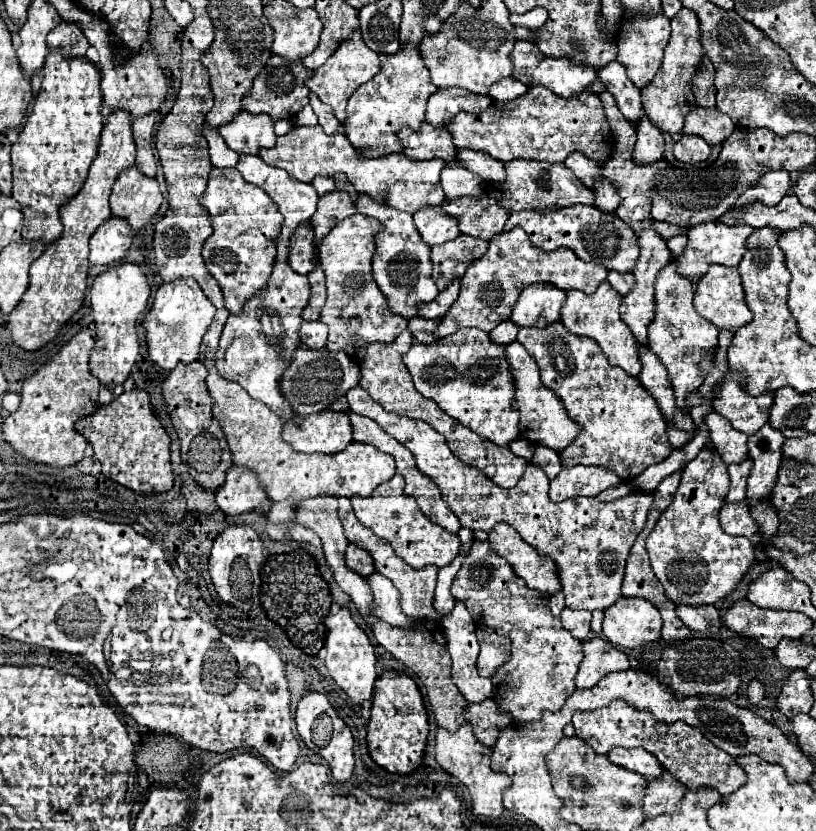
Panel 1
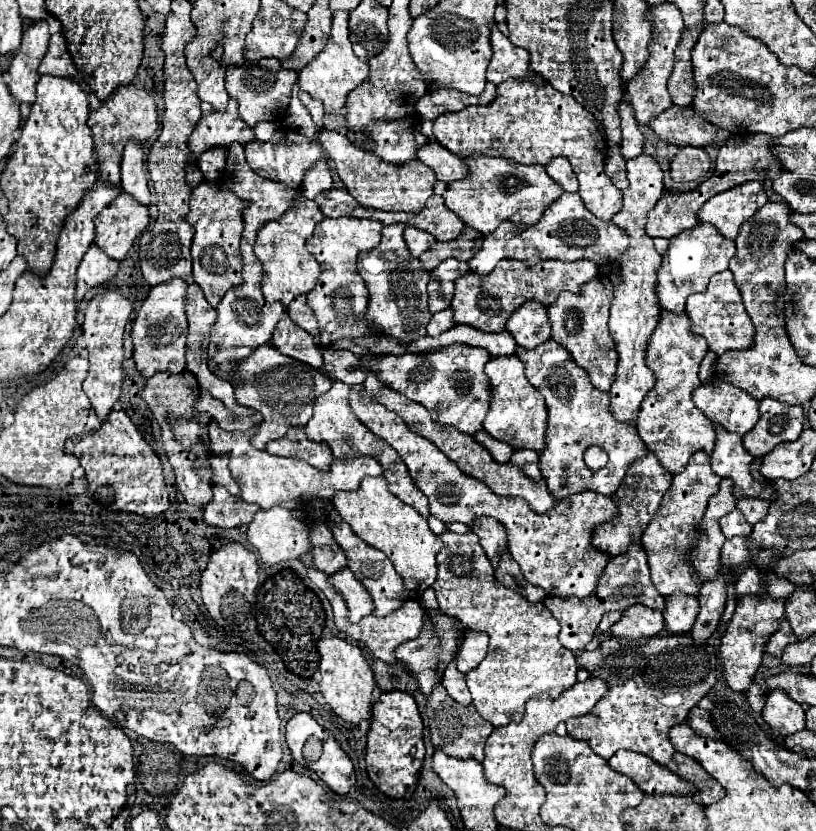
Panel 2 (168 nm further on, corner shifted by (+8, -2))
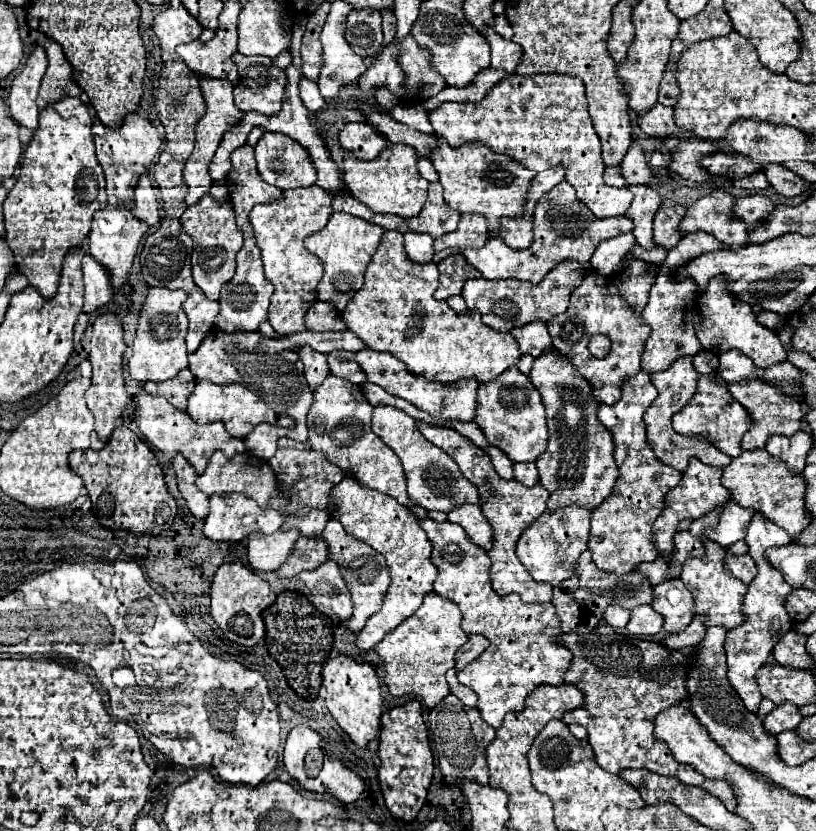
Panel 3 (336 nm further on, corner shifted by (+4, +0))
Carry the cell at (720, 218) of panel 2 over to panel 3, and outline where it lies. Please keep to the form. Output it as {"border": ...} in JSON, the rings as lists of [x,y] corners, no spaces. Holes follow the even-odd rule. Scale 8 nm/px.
{"border":[[[714,189],[710,195],[698,199],[684,215],[684,219],[678,225],[680,235],[704,231],[714,235],[724,247],[738,249],[746,245],[748,233],[746,225],[742,221],[734,221],[730,217],[730,209],[734,203],[734,195]]]}

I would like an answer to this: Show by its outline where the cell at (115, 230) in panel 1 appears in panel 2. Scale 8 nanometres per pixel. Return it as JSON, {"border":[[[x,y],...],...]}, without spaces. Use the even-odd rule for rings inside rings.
{"border":[[[92,243],[92,247],[86,251],[80,267],[78,267],[78,291],[76,299],[80,301],[84,297],[84,291],[110,281],[118,271],[118,261],[108,257],[104,251],[100,251],[100,247],[96,247]]]}

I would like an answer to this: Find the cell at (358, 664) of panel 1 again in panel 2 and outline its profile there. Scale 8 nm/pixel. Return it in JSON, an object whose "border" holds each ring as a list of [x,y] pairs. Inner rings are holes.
{"border":[[[332,635],[330,639],[318,641],[318,653],[320,653],[320,691],[326,699],[326,703],[332,707],[332,711],[342,717],[344,721],[350,721],[358,725],[362,719],[370,719],[372,715],[372,691],[374,691],[374,675],[368,665],[368,661],[362,655],[362,649],[338,639]]]}

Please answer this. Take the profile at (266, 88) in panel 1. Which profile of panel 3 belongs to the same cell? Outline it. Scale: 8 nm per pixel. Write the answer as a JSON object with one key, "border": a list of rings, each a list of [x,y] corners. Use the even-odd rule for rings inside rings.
{"border":[[[236,53],[234,63],[238,65],[240,83],[234,87],[234,103],[240,111],[258,111],[262,115],[276,115],[282,109],[282,97],[286,87],[286,73],[272,65],[272,59],[268,57],[246,57],[242,53]]]}

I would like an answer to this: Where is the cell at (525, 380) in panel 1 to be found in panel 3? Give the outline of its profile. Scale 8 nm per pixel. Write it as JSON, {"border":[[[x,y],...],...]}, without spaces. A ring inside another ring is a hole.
{"border":[[[510,367],[494,381],[478,387],[474,423],[480,427],[488,443],[506,453],[512,463],[536,461],[536,457],[546,451],[548,427],[542,409],[542,399],[540,393],[534,389],[532,381],[522,375],[518,367]]]}

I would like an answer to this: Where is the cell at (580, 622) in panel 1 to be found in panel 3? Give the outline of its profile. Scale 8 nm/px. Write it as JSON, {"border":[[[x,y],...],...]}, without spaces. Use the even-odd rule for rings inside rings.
{"border":[[[584,551],[574,567],[574,575],[566,579],[560,587],[552,589],[552,605],[556,609],[556,615],[560,619],[562,631],[574,631],[576,627],[590,627],[594,629],[598,621],[604,615],[604,609],[608,605],[620,605],[624,609],[634,609],[638,605],[650,603],[652,597],[652,585],[636,571],[628,575],[612,575],[600,571],[594,561],[590,551]]]}

